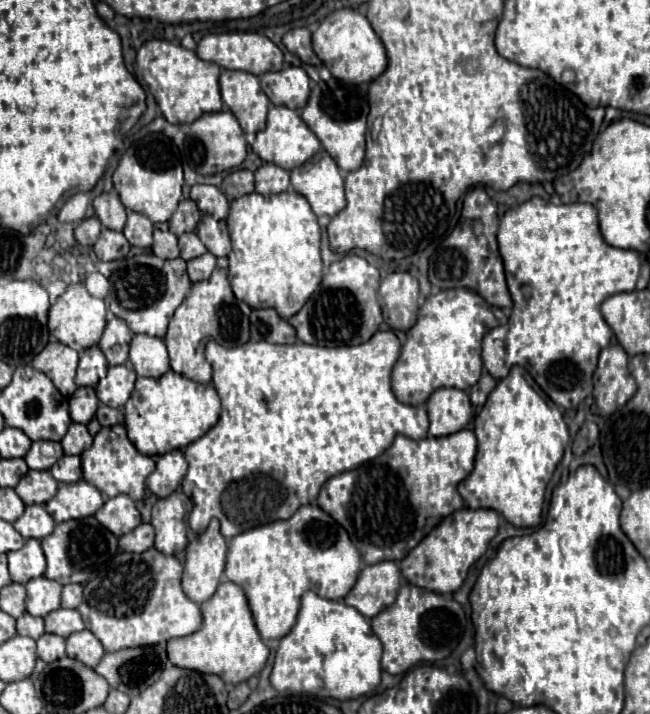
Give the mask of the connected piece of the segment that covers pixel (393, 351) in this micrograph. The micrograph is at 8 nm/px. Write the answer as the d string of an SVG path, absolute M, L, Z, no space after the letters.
M392 330L376 332L368 342L358 346L336 348L310 346L304 342L276 346L266 340L250 340L236 348L224 348L210 340L206 344L206 360L214 370L212 384L222 400L222 414L214 428L184 450L188 474L184 476L182 490L194 504L188 516L190 528L204 532L210 518L218 518L220 524L224 524L222 536L232 538L242 530L286 520L300 506L314 504L328 478L380 456L398 434L412 440L426 438L426 408L402 404L392 394L390 372L398 354L400 340Z

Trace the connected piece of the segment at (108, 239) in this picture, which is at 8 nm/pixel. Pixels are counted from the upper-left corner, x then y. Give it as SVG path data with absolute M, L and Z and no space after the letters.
M102 228L102 234L100 234L98 242L94 244L94 252L100 260L124 258L128 254L128 250L130 250L130 244L124 238L124 234L116 232L116 230L108 230L108 228Z

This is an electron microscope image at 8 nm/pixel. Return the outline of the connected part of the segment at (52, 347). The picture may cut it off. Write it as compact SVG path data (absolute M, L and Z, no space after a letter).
M50 342L38 356L34 356L32 366L44 372L64 396L72 396L72 392L78 388L74 384L78 352L62 342Z

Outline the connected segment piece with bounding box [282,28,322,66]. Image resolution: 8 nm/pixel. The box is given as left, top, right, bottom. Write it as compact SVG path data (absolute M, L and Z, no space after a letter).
M294 28L290 32L284 34L282 38L284 46L296 54L304 64L312 64L312 66L322 66L322 62L316 58L314 50L312 50L312 42L310 42L310 30L308 28Z

